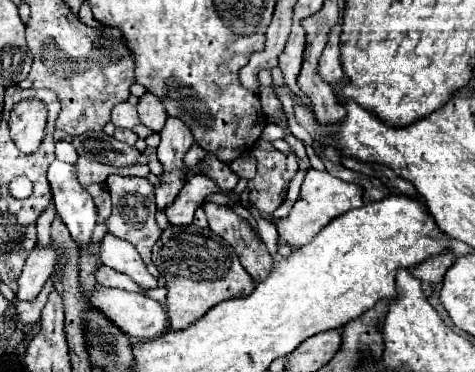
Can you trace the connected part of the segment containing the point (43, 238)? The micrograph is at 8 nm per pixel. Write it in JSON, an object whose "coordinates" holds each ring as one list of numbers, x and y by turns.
{"coordinates":[[50,202,50,206,40,214,38,224,36,224,36,228,38,228,38,244,40,244,40,246,50,244,50,224,52,224,54,218,56,218,56,208,54,208,54,204]]}

